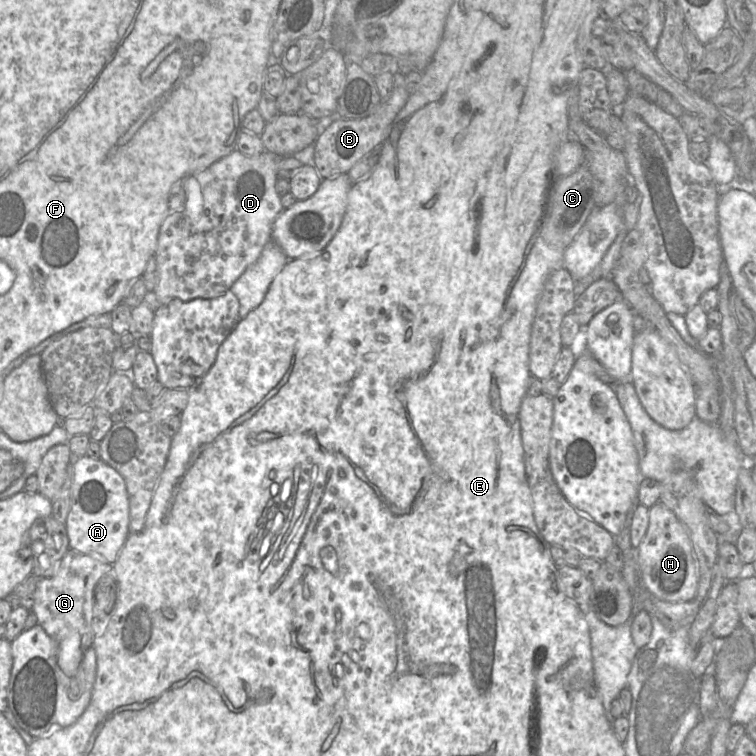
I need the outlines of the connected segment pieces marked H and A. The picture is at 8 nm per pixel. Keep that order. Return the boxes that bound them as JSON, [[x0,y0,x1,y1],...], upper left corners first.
[[637,501,697,602],[65,455,130,564]]

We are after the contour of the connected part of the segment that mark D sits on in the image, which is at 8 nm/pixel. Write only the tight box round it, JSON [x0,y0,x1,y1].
[156,150,284,306]

